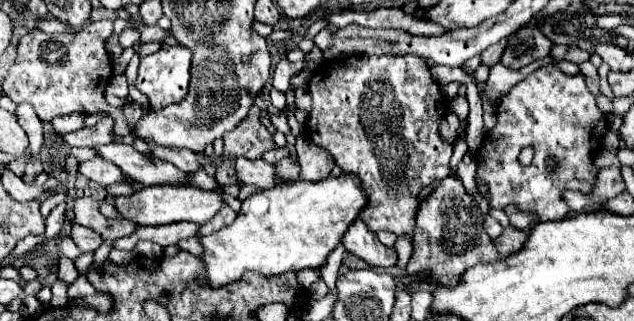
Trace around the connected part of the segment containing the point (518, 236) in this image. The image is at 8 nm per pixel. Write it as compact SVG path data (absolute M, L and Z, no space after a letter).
M507 227L507 229L503 231L503 235L493 241L493 245L497 247L497 251L499 251L501 257L509 257L511 253L521 251L521 247L525 245L527 237L529 237L527 231L519 231L519 229L515 229L515 227Z

